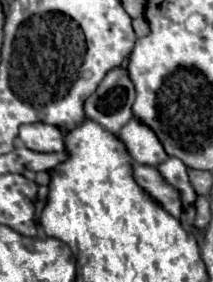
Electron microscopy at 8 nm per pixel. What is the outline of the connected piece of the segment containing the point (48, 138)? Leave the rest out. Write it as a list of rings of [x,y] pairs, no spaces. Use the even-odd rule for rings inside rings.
[[[34,123],[34,125],[20,125],[18,139],[24,147],[40,153],[62,153],[64,151],[64,139],[62,131],[48,123]]]

